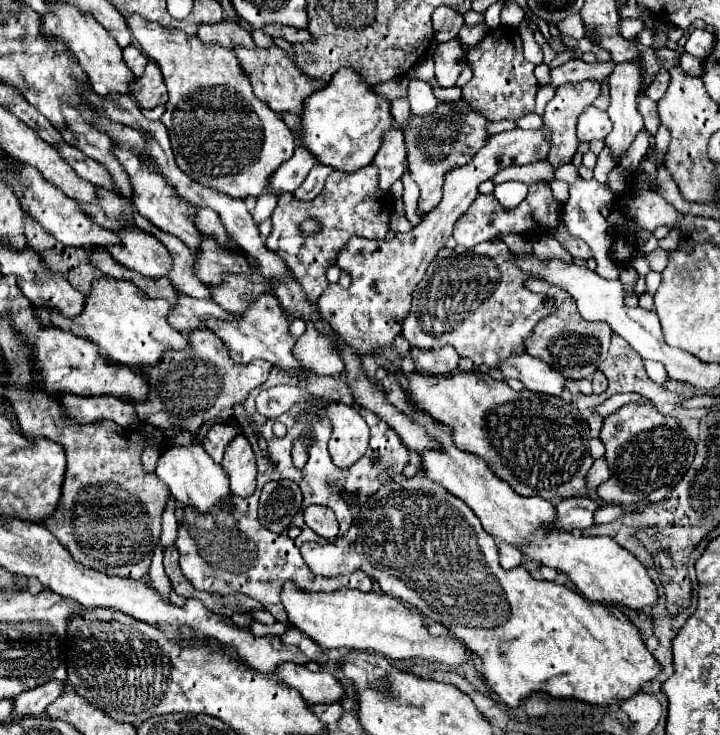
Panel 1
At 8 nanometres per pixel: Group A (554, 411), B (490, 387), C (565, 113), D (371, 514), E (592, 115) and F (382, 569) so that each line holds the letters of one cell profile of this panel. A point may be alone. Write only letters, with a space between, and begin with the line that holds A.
A B
C
D F
E

